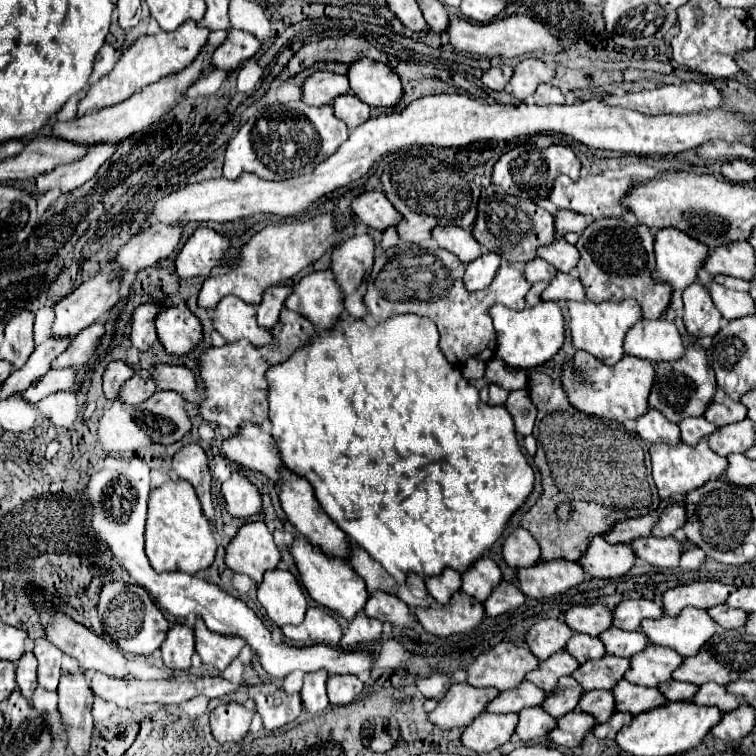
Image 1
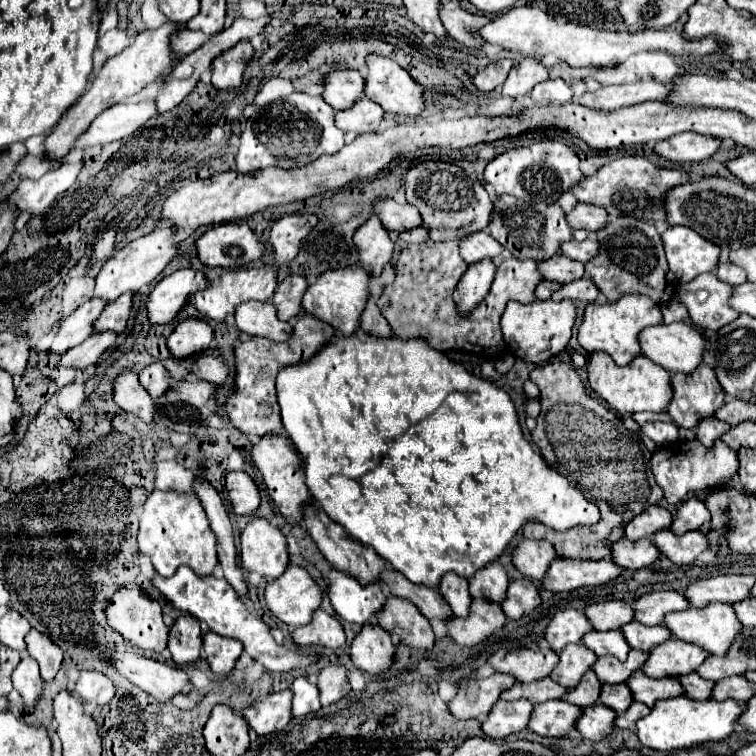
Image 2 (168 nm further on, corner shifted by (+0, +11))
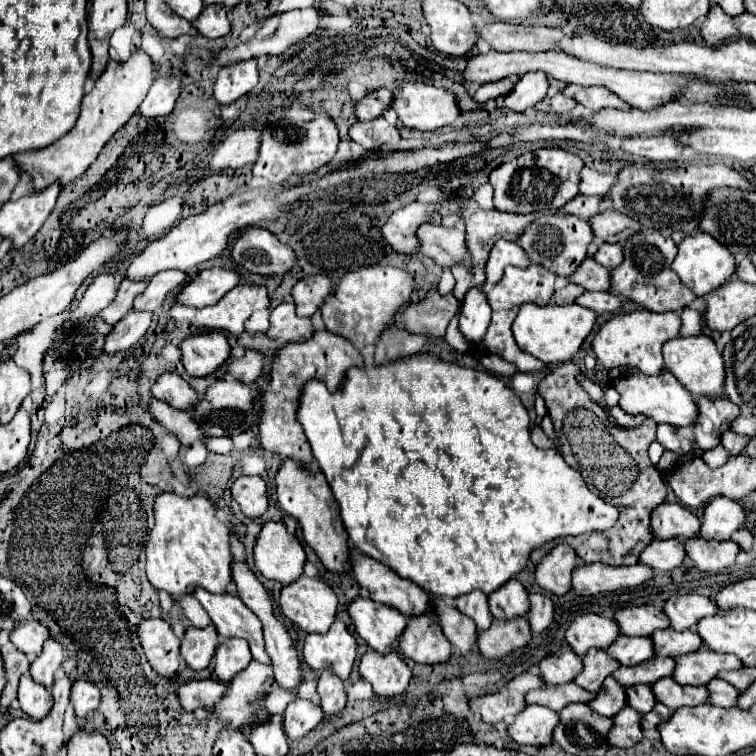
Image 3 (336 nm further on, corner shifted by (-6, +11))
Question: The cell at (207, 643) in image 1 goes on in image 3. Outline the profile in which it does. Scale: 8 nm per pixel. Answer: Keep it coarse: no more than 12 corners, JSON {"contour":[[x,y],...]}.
{"contour":[[225,639],[215,673],[229,683],[251,661],[243,639]]}

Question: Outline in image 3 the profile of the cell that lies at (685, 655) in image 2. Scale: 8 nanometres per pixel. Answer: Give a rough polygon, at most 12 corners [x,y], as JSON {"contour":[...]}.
{"contour":[[703,647],[675,657],[673,679],[705,685],[721,669],[739,669],[735,655]]}

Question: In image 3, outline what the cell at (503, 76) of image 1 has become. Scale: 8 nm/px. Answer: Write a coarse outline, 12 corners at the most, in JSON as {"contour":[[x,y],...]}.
{"contour":[[517,77],[481,85],[473,99],[485,103],[513,89]]}

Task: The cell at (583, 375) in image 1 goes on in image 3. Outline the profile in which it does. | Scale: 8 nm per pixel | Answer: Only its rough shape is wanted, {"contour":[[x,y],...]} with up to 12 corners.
{"contour":[[627,369],[619,407],[655,423],[695,423],[697,405],[667,369]]}

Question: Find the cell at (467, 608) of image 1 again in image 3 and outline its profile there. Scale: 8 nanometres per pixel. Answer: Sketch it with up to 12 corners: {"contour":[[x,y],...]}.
{"contour":[[525,617],[493,621],[477,637],[483,657],[501,659],[527,645]]}

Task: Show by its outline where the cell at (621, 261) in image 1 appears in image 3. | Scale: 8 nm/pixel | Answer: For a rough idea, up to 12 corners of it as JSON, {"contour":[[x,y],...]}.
{"contour":[[659,229],[621,241],[609,289],[641,309],[681,311],[677,245]]}

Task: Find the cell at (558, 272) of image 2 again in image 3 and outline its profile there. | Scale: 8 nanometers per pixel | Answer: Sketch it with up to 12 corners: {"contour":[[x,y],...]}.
{"contour":[[587,257],[567,283],[609,289],[609,269]]}

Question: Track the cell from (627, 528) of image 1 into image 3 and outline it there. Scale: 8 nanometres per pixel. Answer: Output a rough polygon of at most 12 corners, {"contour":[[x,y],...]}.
{"contour":[[679,503],[651,513],[653,539],[693,537],[699,519]]}

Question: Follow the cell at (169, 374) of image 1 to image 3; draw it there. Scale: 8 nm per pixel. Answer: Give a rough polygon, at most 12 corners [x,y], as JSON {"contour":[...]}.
{"contour":[[247,351],[231,359],[227,375],[253,383],[263,369],[263,355]]}

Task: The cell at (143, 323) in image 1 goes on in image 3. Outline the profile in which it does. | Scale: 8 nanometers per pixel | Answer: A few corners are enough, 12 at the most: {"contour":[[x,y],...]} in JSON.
{"contour":[[223,267],[199,271],[173,307],[215,305],[241,275]]}

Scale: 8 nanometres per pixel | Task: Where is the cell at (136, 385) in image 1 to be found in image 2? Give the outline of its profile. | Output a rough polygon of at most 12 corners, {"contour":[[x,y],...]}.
{"contour":[[151,363],[139,381],[153,399],[171,389],[171,375],[163,363]]}

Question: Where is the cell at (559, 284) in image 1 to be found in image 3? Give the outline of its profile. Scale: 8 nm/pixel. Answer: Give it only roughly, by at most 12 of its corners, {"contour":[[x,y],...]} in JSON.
{"contour":[[585,291],[575,303],[595,313],[617,311],[621,297],[607,291]]}

